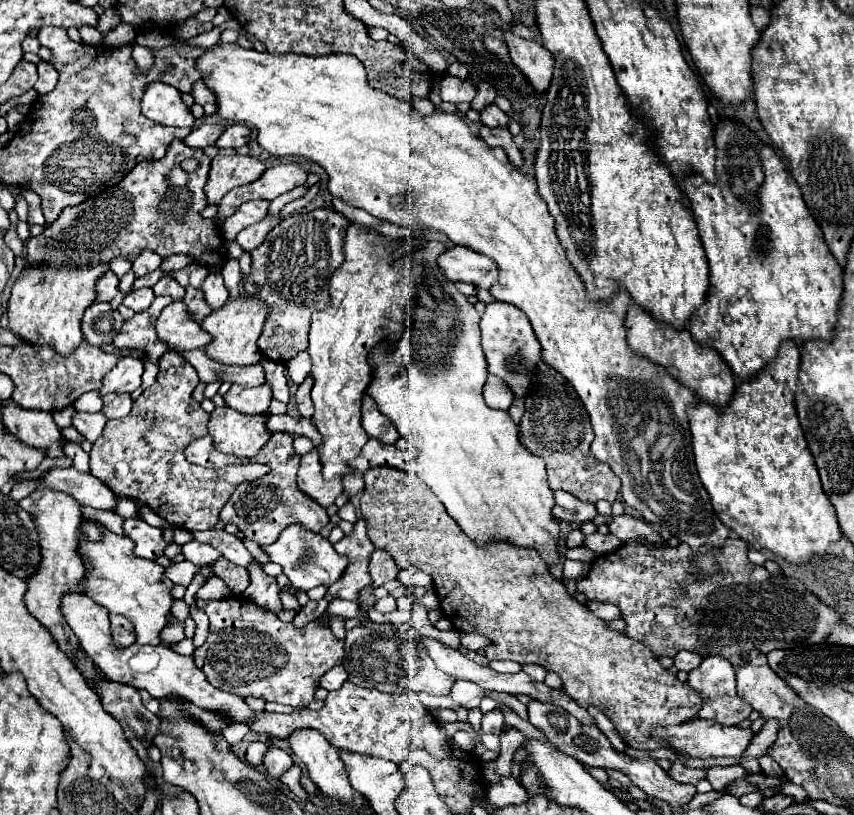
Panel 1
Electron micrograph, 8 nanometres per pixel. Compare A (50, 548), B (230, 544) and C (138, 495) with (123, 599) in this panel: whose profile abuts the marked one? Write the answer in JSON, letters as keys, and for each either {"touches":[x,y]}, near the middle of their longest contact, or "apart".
{"A":{"touches":[82,559]},"B":"apart","C":"apart"}

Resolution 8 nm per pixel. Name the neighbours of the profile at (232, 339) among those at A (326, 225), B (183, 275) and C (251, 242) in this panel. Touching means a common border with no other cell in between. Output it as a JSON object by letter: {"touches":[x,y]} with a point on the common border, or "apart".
{"A":{"touches":[263,323]},"B":"apart","C":"apart"}

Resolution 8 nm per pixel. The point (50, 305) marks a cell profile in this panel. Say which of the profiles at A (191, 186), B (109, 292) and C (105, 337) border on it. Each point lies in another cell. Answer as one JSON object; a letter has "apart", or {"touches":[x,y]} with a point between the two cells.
{"A":{"touches":[66,266]},"B":{"touches":[96,282]},"C":{"touches":[86,308]}}

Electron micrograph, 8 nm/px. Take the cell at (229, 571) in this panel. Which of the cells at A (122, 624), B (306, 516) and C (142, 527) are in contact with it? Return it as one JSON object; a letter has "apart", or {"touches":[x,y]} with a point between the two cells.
{"A":"apart","B":"apart","C":"apart"}

